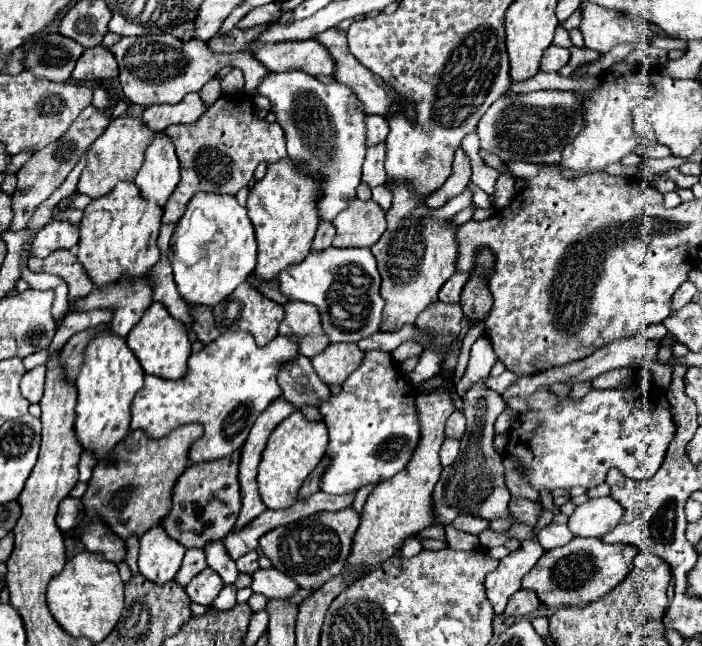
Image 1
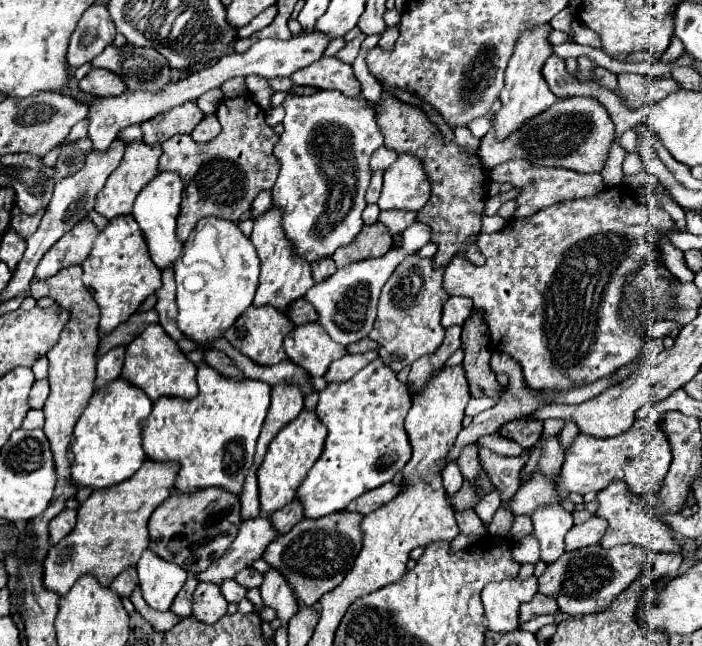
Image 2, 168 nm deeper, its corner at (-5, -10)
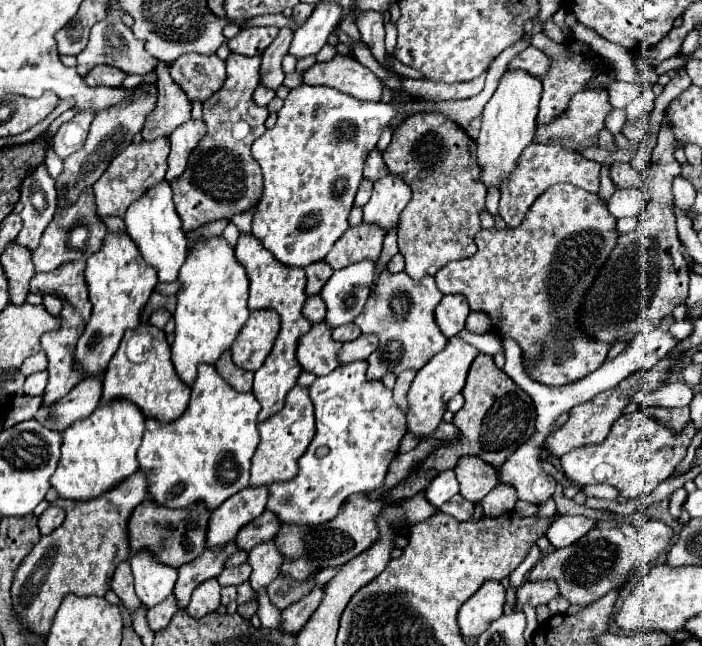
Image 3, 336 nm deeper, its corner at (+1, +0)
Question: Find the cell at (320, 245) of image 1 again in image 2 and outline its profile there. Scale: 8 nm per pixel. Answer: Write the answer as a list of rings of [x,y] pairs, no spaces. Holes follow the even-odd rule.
[[[325,256],[325,258],[315,260],[315,262],[311,264],[311,268],[313,268],[313,280],[315,280],[315,282],[325,280],[327,276],[331,276],[331,274],[337,270],[337,266],[335,266],[335,262],[333,262],[331,256]]]

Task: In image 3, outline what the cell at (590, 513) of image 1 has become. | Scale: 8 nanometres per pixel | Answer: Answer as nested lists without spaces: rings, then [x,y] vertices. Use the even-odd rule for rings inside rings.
[[[559,516],[547,530],[547,538],[553,548],[567,548],[585,536],[593,526],[595,522],[585,516]]]

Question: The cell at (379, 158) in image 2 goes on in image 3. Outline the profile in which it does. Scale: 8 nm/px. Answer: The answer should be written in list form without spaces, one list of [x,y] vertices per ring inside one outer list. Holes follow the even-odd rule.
[[[373,150],[365,162],[365,172],[363,172],[363,178],[365,180],[371,180],[371,182],[377,182],[381,178],[387,176],[387,168],[385,168],[385,162],[383,162],[383,156]]]

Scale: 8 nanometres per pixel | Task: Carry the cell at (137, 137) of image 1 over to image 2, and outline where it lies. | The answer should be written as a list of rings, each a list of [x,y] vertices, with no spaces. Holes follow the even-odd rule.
[[[135,140],[135,142],[127,144],[121,164],[115,168],[115,172],[107,178],[107,184],[103,186],[103,190],[97,194],[95,210],[99,214],[103,214],[107,220],[129,214],[133,208],[135,196],[143,190],[145,184],[149,184],[153,180],[153,176],[159,174],[159,168],[157,168],[159,156],[161,156],[161,144],[145,144],[143,140]]]

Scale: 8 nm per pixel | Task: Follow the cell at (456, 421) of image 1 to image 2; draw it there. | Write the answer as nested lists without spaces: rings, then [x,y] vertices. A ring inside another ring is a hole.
[[[467,444],[467,446],[461,450],[457,462],[459,462],[461,474],[463,474],[465,478],[473,480],[473,478],[477,476],[477,468],[479,468],[479,452],[477,452],[477,444]]]

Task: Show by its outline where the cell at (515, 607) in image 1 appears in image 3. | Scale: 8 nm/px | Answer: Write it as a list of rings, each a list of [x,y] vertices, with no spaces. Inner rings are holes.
[[[543,580],[543,582],[525,582],[519,590],[517,590],[517,600],[521,604],[529,602],[531,606],[539,606],[539,604],[547,604],[549,600],[553,600],[559,594],[559,588],[553,580]]]

